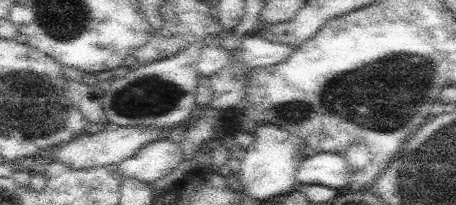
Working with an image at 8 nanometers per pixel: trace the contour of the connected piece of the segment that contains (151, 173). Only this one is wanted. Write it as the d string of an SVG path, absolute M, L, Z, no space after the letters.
M163 138L141 148L137 154L117 166L124 177L153 183L169 175L183 160L180 144Z

